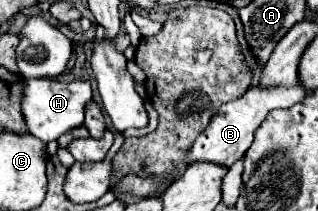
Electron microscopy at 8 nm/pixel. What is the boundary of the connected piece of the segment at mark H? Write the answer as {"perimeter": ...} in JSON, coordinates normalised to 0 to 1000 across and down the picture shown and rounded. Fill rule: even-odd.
{"perimeter":[[[88,374],[69,469],[69,536],[94,630],[138,678],[176,668],[189,640],[264,592],[270,498],[289,479],[283,384],[182,384],[182,374]]]}

